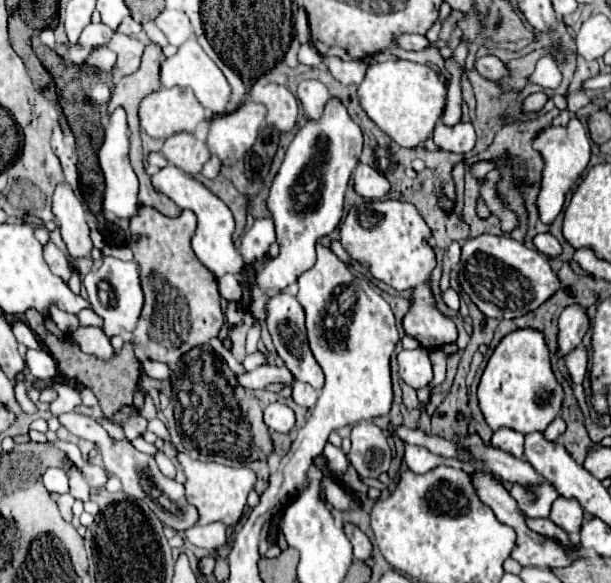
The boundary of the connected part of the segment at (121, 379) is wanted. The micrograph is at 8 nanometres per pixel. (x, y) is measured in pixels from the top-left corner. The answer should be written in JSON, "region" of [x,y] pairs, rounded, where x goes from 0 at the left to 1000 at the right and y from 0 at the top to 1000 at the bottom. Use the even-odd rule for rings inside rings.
{"region":[[[47,530],[41,537],[41,547],[47,554],[47,561],[54,564],[54,571],[64,578],[64,585],[80,599],[80,605],[90,612],[93,619],[93,633],[103,647],[110,650],[119,650],[139,664],[146,664],[159,684],[162,684],[162,695],[165,695],[165,705],[172,715],[185,715],[198,698],[211,695],[218,698],[218,681],[227,667],[227,643],[231,643],[231,630],[227,630],[227,619],[218,605],[218,592],[214,588],[205,588],[198,602],[188,605],[188,612],[175,623],[149,612],[149,609],[139,609],[126,588],[119,588],[116,581],[93,581],[87,571],[80,571],[74,561],[70,561],[70,544],[57,533],[57,530]]]}

